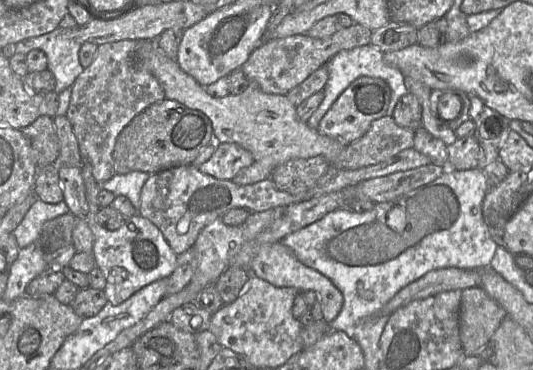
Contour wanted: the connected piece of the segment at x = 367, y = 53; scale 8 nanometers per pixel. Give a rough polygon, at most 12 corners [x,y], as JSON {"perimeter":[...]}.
{"perimeter":[[369,45],[342,50],[326,63],[324,98],[307,121],[317,129],[340,94],[357,78],[384,80],[392,116],[409,90],[403,73]]}

